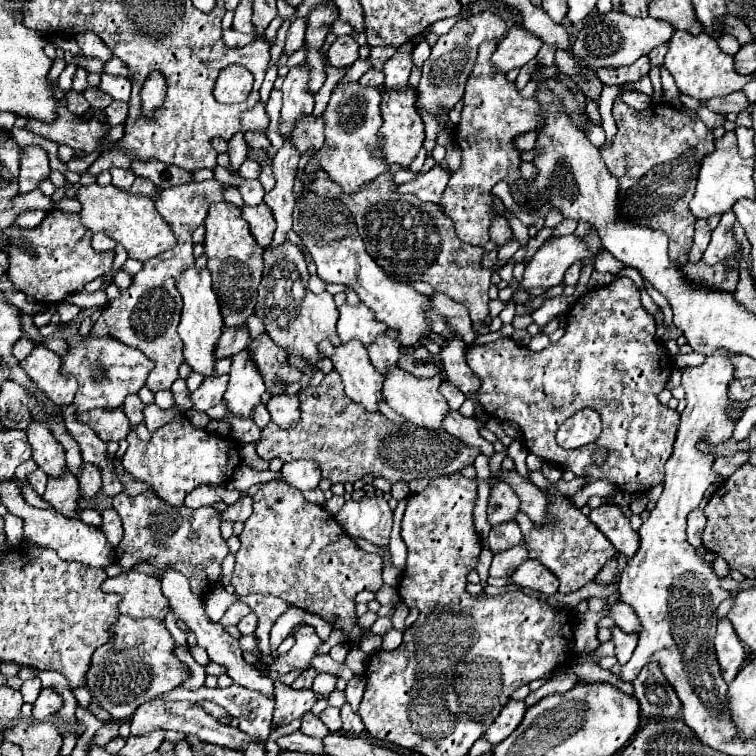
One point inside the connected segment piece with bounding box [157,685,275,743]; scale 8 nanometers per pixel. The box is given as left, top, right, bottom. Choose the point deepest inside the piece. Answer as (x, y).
(253, 711)

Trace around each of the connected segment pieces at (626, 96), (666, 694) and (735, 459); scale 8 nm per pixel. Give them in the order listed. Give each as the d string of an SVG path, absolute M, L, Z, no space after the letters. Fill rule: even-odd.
M631 91L631 93L623 93L621 101L625 101L627 105L631 105L635 111L647 111L651 107L651 97L643 95L639 91Z
M657 663L645 665L633 681L633 687L643 715L667 715L667 719L671 719L681 709L681 701Z
M737 453L731 457L719 457L713 461L713 471L717 471L717 475L721 475L723 479L727 479L735 469L739 469L743 463L747 463L747 453Z

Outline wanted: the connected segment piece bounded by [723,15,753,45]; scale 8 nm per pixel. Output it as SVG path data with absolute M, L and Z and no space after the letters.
M727 15L727 19L725 19L723 23L727 23L727 25L723 25L723 27L725 27L725 33L733 35L741 45L745 45L745 43L751 43L751 41L753 41L751 31L745 27L745 23L743 23L741 19L735 19L733 15Z

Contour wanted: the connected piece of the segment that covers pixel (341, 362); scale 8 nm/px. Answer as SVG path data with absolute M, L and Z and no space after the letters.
M351 339L349 343L341 343L339 347L329 341L319 343L319 353L333 361L333 369L341 375L345 385L345 395L355 403L363 405L367 411L377 411L377 403L383 387L383 373L379 373L367 355L367 349Z

